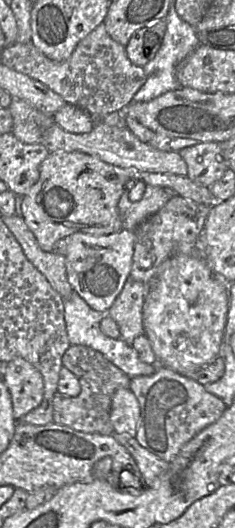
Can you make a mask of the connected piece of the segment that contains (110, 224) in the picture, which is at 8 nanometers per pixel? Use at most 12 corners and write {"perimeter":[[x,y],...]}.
{"perimeter":[[51,152],[16,211],[41,249],[123,230],[137,181],[217,203],[187,176]]}

